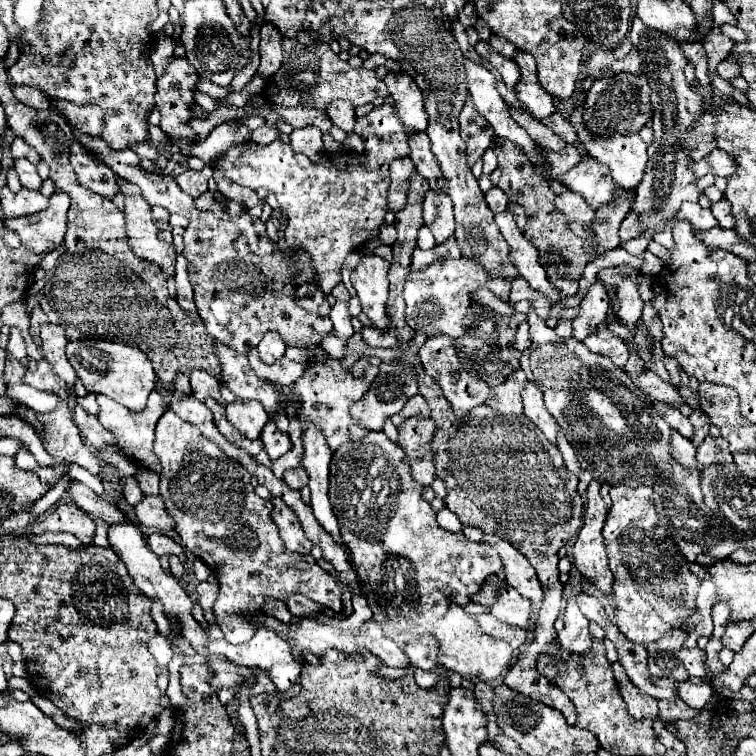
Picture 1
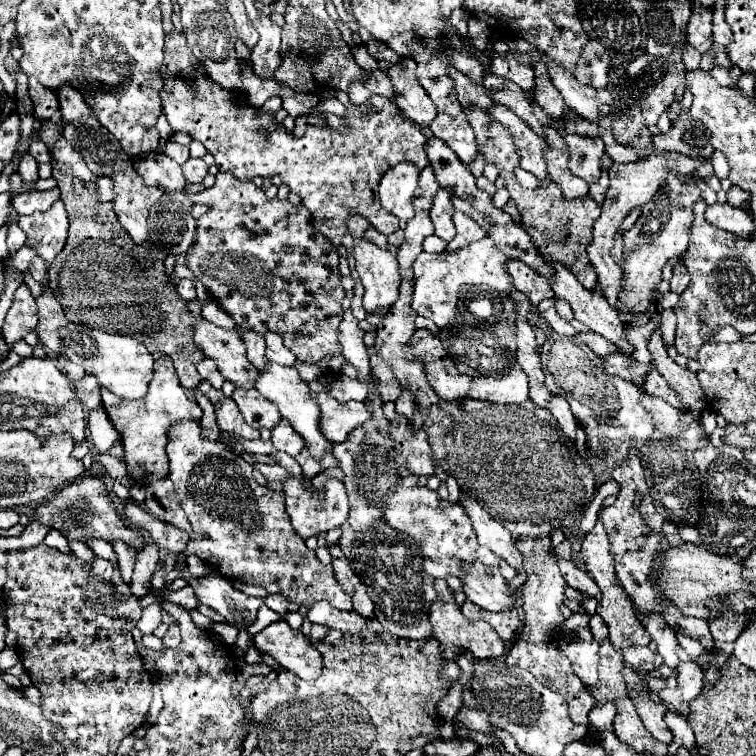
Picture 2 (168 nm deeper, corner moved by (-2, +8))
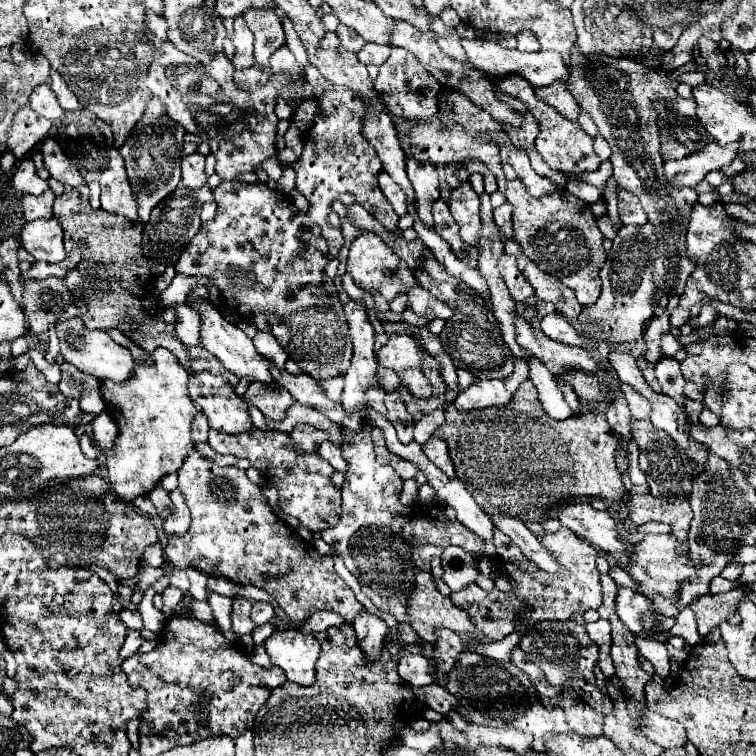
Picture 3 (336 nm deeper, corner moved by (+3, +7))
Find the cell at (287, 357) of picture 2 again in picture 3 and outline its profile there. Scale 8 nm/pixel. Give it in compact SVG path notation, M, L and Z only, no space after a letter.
M258 331L252 341L254 341L254 347L258 349L258 353L262 353L270 363L274 363L276 367L284 367L284 363L288 361L288 355L278 345L278 341L276 341L276 337L272 333Z

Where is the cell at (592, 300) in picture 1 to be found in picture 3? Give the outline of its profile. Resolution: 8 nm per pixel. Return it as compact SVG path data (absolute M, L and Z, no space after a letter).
M708 143L704 149L684 157L684 159L672 159L664 161L664 173L674 187L694 187L700 183L710 171L718 171L732 163L736 157L736 143L730 145L718 145Z

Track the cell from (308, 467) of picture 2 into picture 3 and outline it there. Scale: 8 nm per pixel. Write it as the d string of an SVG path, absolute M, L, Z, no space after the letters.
M324 441L324 443L318 447L318 455L324 457L336 471L342 471L342 473L344 473L344 471L348 469L348 463L346 463L346 459L342 457L340 447L334 445L332 441Z

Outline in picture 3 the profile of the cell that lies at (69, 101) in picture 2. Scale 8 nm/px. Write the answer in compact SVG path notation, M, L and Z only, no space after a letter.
M52 71L52 83L50 83L50 87L52 87L52 91L56 93L60 105L62 105L66 111L76 111L76 109L82 107L82 105L78 103L76 95L68 89L68 85L64 83L64 79L60 77L58 71Z

